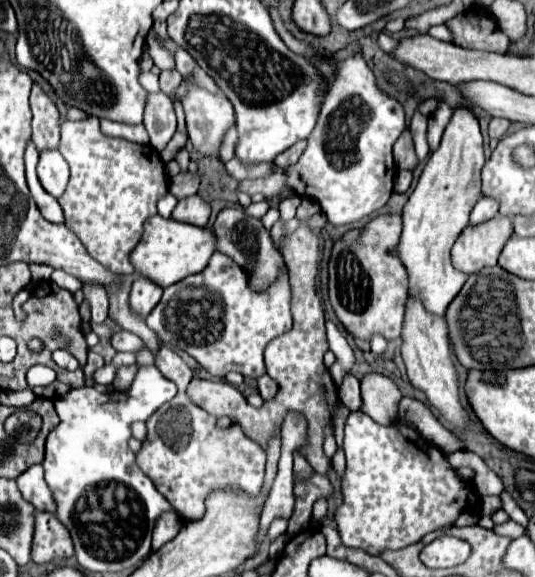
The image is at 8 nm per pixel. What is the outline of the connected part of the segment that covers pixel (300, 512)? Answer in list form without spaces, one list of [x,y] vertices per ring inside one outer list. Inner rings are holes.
[[[315,473],[307,483],[295,483],[295,513],[291,517],[291,533],[295,535],[297,531],[307,527],[309,521],[309,511],[319,499],[331,499],[335,495],[333,483],[325,477]]]

